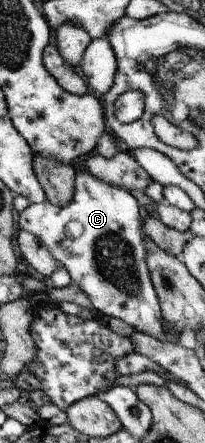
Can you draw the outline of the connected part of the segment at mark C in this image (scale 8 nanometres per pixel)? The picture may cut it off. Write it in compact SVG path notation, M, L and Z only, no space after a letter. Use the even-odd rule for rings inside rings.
M75 173L73 195L66 206L44 201L29 203L18 213L20 229L31 232L50 251L50 254L65 268L72 283L88 297L93 310L107 317L120 319L138 333L163 343L178 343L180 333L170 327L165 329L159 300L153 289L145 263L142 220L138 215L136 200L124 189L100 182L88 173Z

